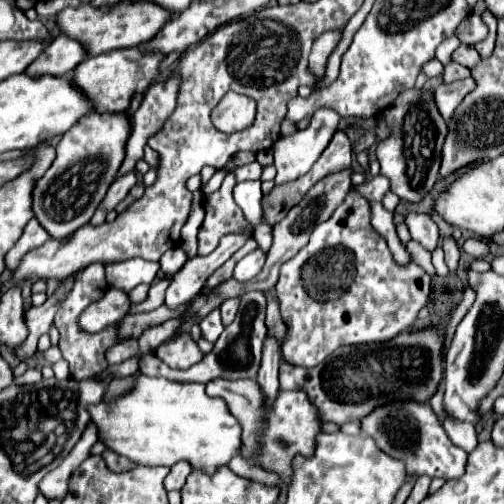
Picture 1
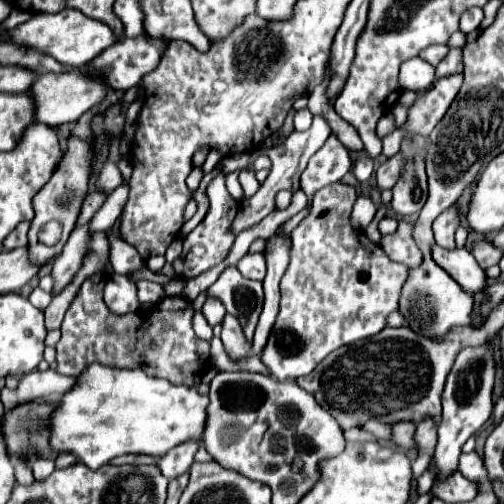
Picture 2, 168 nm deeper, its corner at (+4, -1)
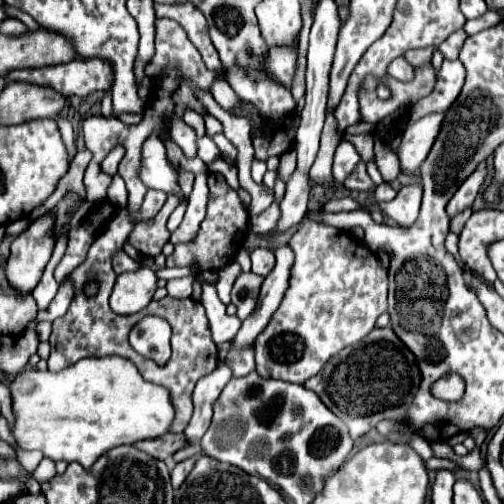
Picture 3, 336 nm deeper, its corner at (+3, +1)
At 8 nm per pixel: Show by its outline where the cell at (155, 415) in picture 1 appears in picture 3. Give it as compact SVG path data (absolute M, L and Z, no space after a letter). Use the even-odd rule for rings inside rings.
M119 356L85 358L73 364L69 370L61 370L57 374L49 370L41 372L27 368L21 374L13 376L9 390L15 414L15 422L11 426L15 444L21 450L39 450L43 452L43 456L55 462L79 462L83 468L91 468L91 464L101 454L105 454L105 450L111 450L121 444L135 444L137 440L145 438L163 436L175 418L169 392L163 386L143 380L139 370Z

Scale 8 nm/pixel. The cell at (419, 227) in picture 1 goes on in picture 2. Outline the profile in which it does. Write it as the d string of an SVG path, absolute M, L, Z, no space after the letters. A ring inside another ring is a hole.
M432 244L430 252L434 262L444 268L466 292L484 292L486 274L468 250L456 248L456 252L450 252L446 248L440 248L438 244Z

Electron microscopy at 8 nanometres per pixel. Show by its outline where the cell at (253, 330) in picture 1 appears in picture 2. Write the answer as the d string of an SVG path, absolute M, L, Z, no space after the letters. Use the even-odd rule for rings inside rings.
M232 266L226 268L220 280L208 288L208 296L216 296L220 298L220 302L224 302L226 310L240 320L240 326L244 328L244 338L252 342L256 320L262 312L264 302L262 282L242 278L242 274Z

